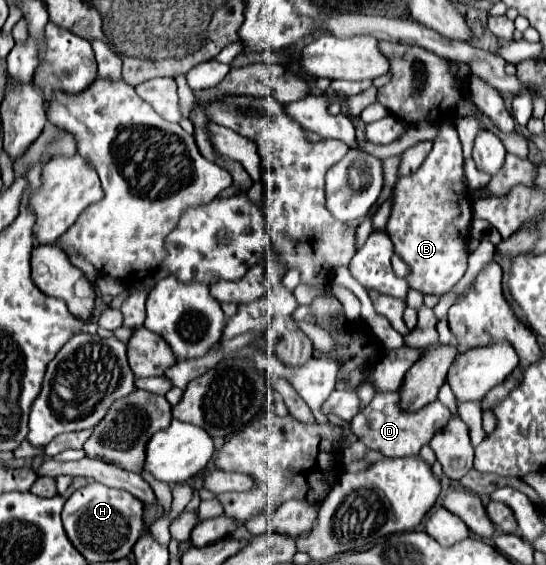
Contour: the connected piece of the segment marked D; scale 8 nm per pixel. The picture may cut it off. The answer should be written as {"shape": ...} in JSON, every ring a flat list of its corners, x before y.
{"shape":[[383,393,375,395,375,399,361,413,355,415,355,419,351,421,351,431,367,449,379,451,385,457,403,457,419,453,419,449,429,443,441,427,447,425,449,417,451,411,439,401,433,401,419,411,403,411,399,393]]}

